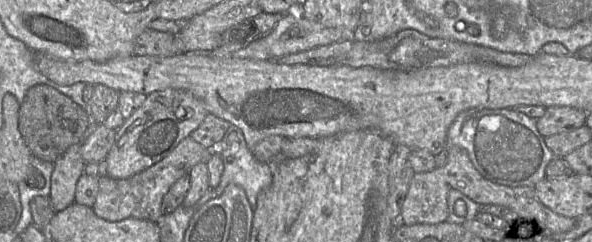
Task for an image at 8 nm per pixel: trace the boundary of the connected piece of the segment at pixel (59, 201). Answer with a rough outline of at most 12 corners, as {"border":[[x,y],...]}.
{"border":[[81,145],[53,164],[50,201],[57,213],[75,202],[84,173]]}

